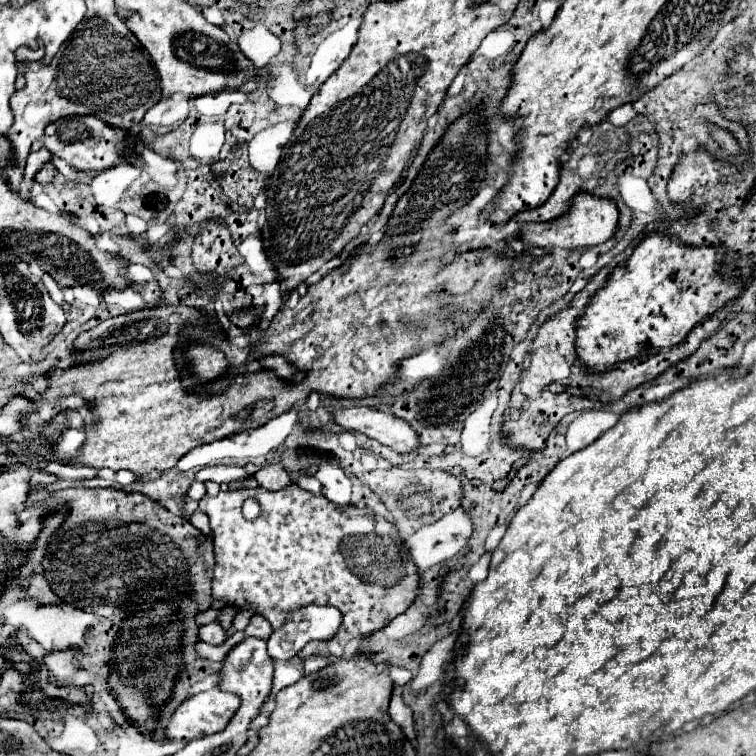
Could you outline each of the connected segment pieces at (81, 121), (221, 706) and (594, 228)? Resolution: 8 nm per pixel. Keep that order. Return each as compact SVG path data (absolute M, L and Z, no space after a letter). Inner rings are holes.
M94 115L62 117L54 123L48 123L44 131L44 147L80 171L102 171L122 163L136 163L140 159L134 151L136 141L140 139L132 137L124 129L112 129L110 125L104 125Z
M220 687L192 695L172 715L166 735L170 741L190 741L220 733L238 707L240 697L236 693L226 693Z
M578 193L574 197L570 213L560 217L560 221L552 223L528 223L520 237L522 243L540 249L578 249L578 247L594 247L608 241L618 227L618 209L610 199L596 199L588 193Z

